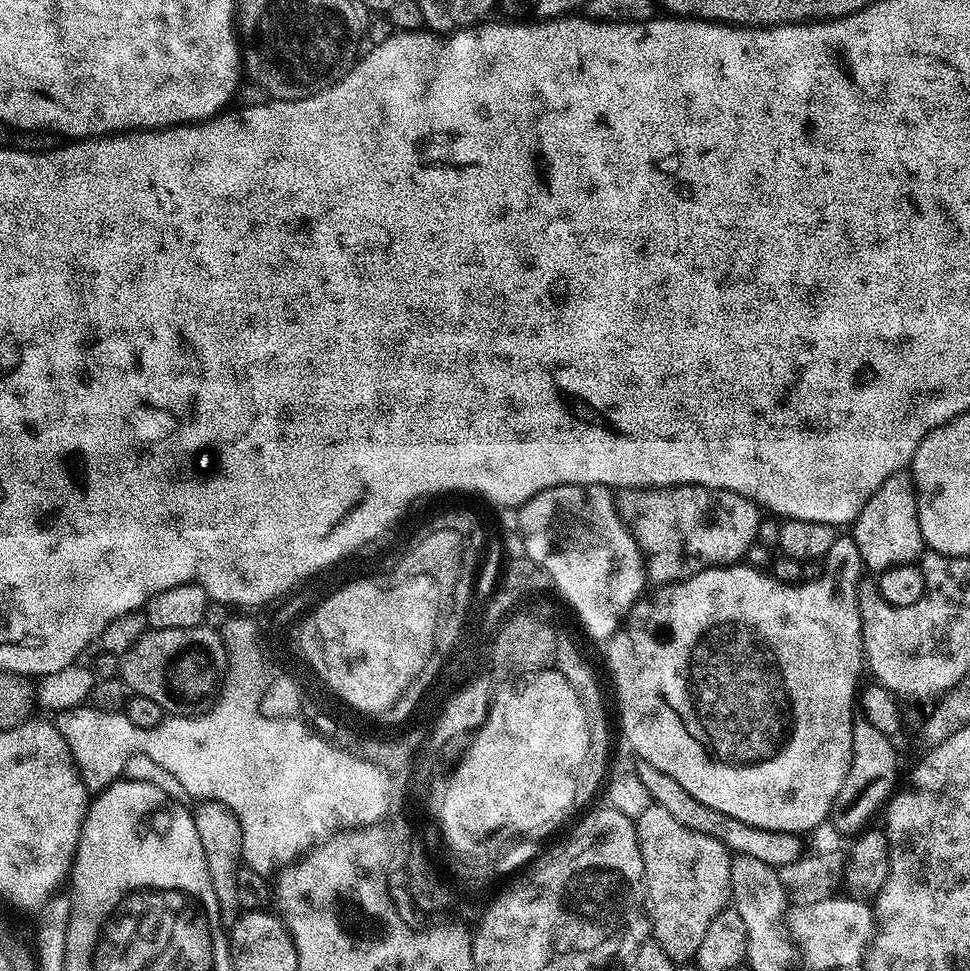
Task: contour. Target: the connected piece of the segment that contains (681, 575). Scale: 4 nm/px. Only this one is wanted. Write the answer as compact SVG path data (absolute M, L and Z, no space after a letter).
M671 484L668 488L626 488L615 493L616 509L618 514L624 519L624 525L630 530L632 537L636 539L636 545L640 547L640 552L644 555L644 575L649 581L653 580L653 585L674 584L690 578L707 568L722 568L729 564L734 564L745 559L744 555L757 543L759 524L762 519L761 509L754 501L748 500L742 494L722 490L721 488L711 488L705 484Z

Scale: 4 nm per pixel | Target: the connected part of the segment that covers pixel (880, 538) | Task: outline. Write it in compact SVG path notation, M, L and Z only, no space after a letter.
M907 471L895 472L862 506L850 528L850 535L856 541L864 559L865 569L879 574L893 568L919 561L926 545L918 522L916 505L916 482Z

